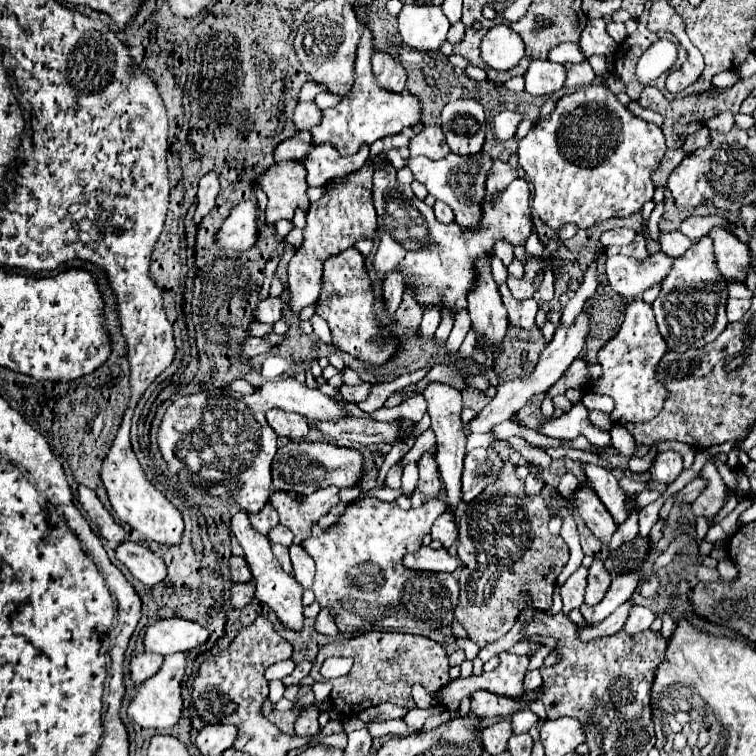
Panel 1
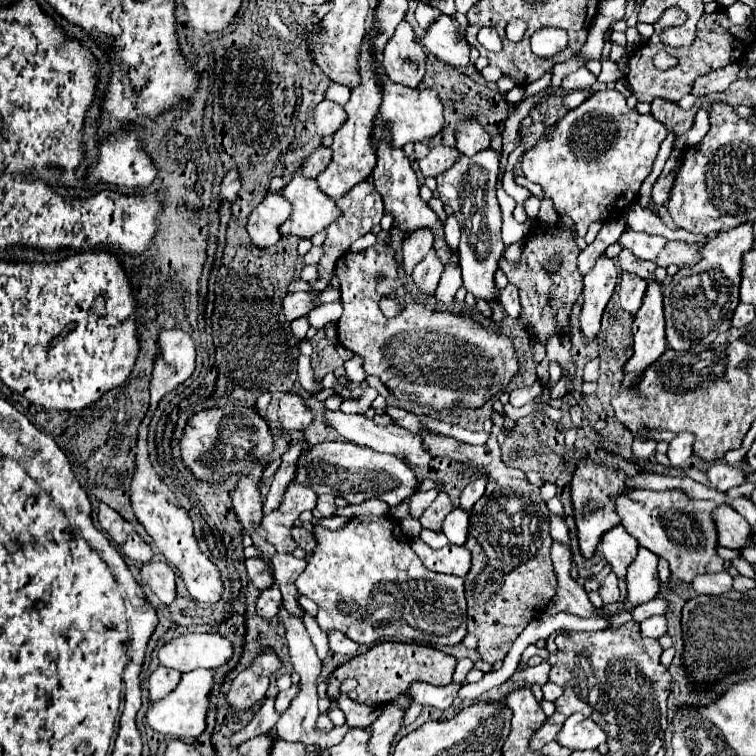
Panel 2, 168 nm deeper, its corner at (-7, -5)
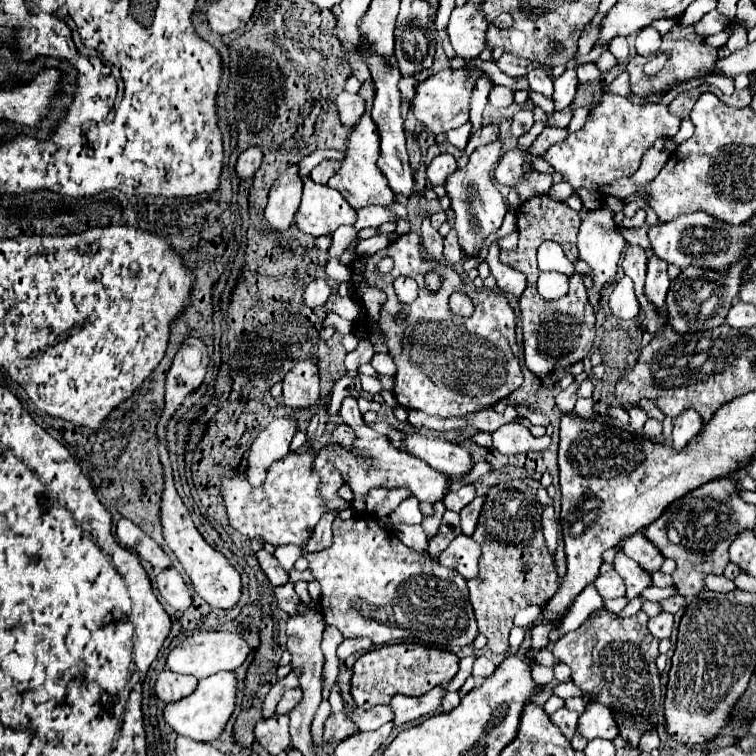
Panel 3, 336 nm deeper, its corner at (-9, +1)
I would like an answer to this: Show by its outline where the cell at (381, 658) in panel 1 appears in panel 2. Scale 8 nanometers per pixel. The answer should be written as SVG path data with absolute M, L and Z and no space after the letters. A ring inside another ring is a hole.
M379 643L371 647L369 651L353 657L345 665L341 665L329 679L329 689L327 695L337 699L339 697L339 687L345 679L355 679L357 687L349 693L349 697L357 703L371 705L371 707L381 707L399 695L407 693L413 681L425 681L425 683L451 683L453 671L455 671L455 657L433 649L425 645L415 645L415 643Z

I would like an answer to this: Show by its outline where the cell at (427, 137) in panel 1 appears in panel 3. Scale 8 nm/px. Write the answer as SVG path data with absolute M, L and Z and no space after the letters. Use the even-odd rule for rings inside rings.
M441 153L437 157L433 157L433 161L427 165L427 177L433 185L443 185L447 175L453 173L457 169L455 157L449 153Z

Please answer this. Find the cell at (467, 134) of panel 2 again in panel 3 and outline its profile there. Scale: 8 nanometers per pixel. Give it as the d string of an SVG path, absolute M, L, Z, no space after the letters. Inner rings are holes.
M483 125L481 129L477 129L477 131L469 137L465 155L471 155L471 153L473 153L477 147L481 147L481 145L493 143L497 135L499 135L499 127L497 127L497 125Z

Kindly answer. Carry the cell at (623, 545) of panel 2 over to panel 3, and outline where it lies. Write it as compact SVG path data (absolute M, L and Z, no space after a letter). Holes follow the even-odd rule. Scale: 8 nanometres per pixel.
M621 545L617 549L613 565L615 565L615 571L623 577L625 585L627 585L627 599L637 597L645 587L651 585L651 577L647 573L643 573L643 569L623 553Z

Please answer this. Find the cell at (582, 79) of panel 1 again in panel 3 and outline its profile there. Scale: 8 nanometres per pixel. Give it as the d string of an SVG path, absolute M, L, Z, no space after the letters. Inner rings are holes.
M575 69L563 71L553 83L555 83L555 93L553 93L555 109L565 109L573 101L573 95L575 95L575 89L579 83Z

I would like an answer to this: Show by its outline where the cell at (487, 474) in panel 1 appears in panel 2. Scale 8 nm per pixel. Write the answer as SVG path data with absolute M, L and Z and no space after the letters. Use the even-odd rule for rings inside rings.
M473 477L473 481L459 495L459 507L469 511L479 501L479 497L485 493L485 483L487 483L485 477Z

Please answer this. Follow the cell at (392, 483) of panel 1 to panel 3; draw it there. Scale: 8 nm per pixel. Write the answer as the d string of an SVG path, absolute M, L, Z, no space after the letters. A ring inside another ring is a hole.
M533 477L511 479L509 487L491 487L483 503L483 513L477 521L477 529L471 535L473 541L481 545L481 557L479 575L469 579L467 585L479 633L487 637L487 647L493 653L509 655L509 631L519 609L543 605L559 589L553 557L549 555L543 539L543 505L537 499L539 487L541 483Z

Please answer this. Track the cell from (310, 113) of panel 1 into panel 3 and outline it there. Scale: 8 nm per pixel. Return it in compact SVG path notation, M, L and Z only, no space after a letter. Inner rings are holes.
M341 93L337 99L335 99L335 105L337 105L337 115L339 115L339 121L347 127L355 125L361 117L361 113L365 111L365 103L359 95L351 95L351 93Z

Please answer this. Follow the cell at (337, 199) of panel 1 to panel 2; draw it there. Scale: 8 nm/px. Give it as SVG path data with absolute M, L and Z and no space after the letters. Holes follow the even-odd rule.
M369 181L359 183L357 187L353 187L353 189L349 191L349 195L345 195L345 197L341 197L341 199L337 201L337 205L341 207L341 213L343 213L343 215L341 215L341 219L337 219L337 223L331 223L331 225L327 227L327 241L325 241L325 245L323 245L325 255L323 255L323 259L319 261L319 271L321 271L321 279L323 279L323 281L329 281L331 269L335 267L335 261L337 261L345 251L349 251L351 243L353 243L355 239L363 237L365 233L369 233L375 225L379 225L379 221L381 221L381 217L383 217L383 201L381 201L381 195L377 193L377 189L373 187L373 183L369 183Z

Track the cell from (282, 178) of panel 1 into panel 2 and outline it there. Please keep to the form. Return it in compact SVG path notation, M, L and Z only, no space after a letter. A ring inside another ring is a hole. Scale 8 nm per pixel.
M299 173L287 183L283 195L293 205L293 215L281 225L281 235L311 239L341 215L335 199L321 193L315 179L307 179Z

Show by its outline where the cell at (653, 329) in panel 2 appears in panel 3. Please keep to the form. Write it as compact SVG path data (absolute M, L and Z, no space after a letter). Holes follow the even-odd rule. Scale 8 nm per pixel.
M651 255L647 263L647 283L645 283L645 297L649 299L659 313L665 311L665 295L669 291L669 275L667 275L667 263L659 257Z

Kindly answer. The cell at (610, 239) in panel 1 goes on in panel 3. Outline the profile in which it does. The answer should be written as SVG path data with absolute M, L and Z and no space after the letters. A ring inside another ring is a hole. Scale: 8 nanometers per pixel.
M697 211L691 215L681 215L675 221L649 227L647 235L651 241L653 253L667 263L673 263L681 269L695 265L695 267L703 267L703 269L723 271L745 255L745 251L747 251L745 237L749 237L751 233L753 233L753 229L749 225L727 225L727 223L721 223L713 217L709 217L703 211Z

